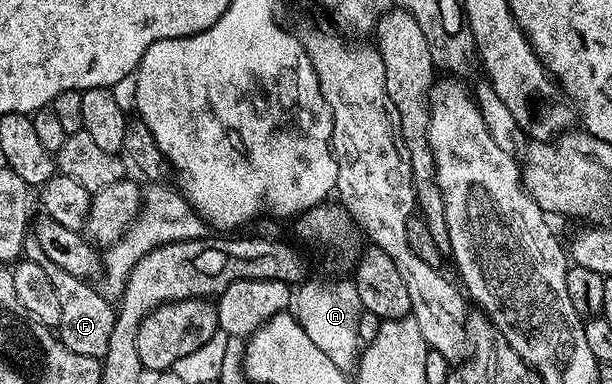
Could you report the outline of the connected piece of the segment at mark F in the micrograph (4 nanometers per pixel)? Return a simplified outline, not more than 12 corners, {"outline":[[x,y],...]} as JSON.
{"outline":[[35,238],[23,259],[38,262],[60,303],[58,339],[100,360],[116,308],[42,254]]}

